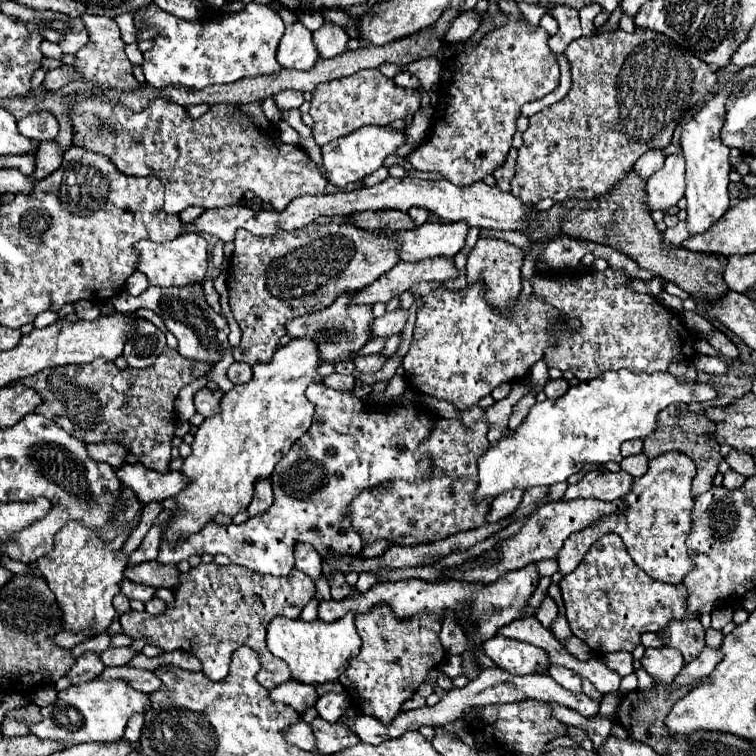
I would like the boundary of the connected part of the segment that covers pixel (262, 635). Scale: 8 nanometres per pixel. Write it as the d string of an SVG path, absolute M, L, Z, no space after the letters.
M200 563L198 567L192 567L188 573L180 575L180 587L174 589L174 603L162 615L154 617L146 611L142 611L142 613L128 611L128 613L120 615L120 625L122 625L124 635L128 635L132 639L142 637L148 641L148 645L158 647L162 653L170 653L170 651L180 649L184 653L198 657L202 663L204 675L212 681L220 681L228 675L232 653L238 647L246 645L246 647L254 649L262 661L262 669L258 673L258 683L266 689L272 689L272 687L278 687L280 683L286 683L290 679L290 671L288 671L288 665L284 665L284 661L276 659L266 649L266 627L274 617L298 619L304 605L314 597L314 593L316 593L314 581L298 569L292 569L292 573L288 577L272 577L272 575L260 577L260 575L248 575L246 569L240 565L220 567L216 563Z

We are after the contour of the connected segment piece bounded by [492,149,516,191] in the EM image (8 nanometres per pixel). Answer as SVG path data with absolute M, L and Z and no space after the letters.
M510 149L504 165L500 165L492 175L496 179L496 185L502 191L510 191L510 177L514 175L514 163L516 163L516 149Z

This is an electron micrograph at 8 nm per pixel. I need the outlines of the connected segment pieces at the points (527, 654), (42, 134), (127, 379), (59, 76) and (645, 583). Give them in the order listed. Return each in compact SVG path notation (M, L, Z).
M504 635L492 637L488 645L484 643L484 651L492 661L496 661L500 669L512 675L534 675L540 667L550 667L548 651L530 643L508 639Z
M34 111L18 121L18 131L32 141L52 141L58 133L58 121L50 111Z
M166 347L156 363L146 369L120 371L112 361L94 359L86 365L44 369L20 383L32 387L42 397L42 405L36 413L52 419L68 435L84 443L116 441L124 445L138 463L144 463L144 467L166 473L176 423L176 415L168 413L174 411L174 401L180 389L194 379L206 377L210 369L212 365L204 365L204 361L188 361L180 357L178 351Z
M62 65L62 67L58 67L58 69L50 69L48 73L46 73L46 79L44 79L44 87L48 89L48 91L58 91L60 87L64 87L66 83L70 83L70 81L74 81L78 77L78 73L72 69L72 65Z
M604 535L598 539L580 563L580 591L566 593L568 625L594 653L634 651L640 635L646 631L660 631L670 619L696 617L686 611L686 587L660 583L650 579L636 567L618 535Z

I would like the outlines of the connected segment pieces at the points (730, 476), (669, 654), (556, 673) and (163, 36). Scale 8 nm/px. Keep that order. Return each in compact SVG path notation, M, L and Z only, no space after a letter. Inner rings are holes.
M726 471L724 473L724 487L728 487L728 489L738 489L738 487L742 487L744 485L744 481L746 481L746 477L744 475L740 475L740 473L736 473L736 471Z
M658 647L658 649L646 649L640 663L642 669L646 669L652 679L672 683L684 665L684 659L682 653L678 653L672 647Z
M552 665L552 667L548 669L548 675L550 675L558 685L562 685L564 689L568 689L568 691L572 691L572 693L580 693L580 691L582 691L582 679L580 679L580 675L574 673L572 669Z
M250 3L244 11L236 15L230 13L214 21L176 19L156 5L148 5L136 15L146 19L146 27L160 31L154 39L154 47L144 53L142 63L146 83L156 89L164 89L168 85L204 89L208 85L234 83L244 77L268 75L282 69L276 61L276 49L284 35L284 21L266 5Z

